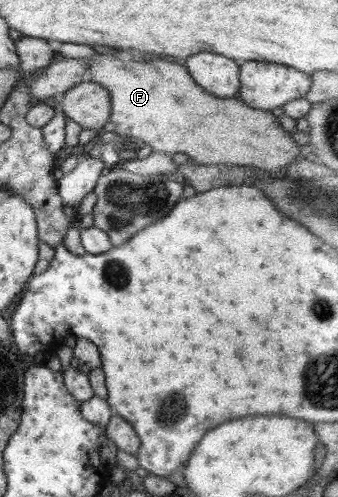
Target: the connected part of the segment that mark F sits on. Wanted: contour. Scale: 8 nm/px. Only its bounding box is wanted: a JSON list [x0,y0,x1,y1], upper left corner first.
[86,53,302,176]

